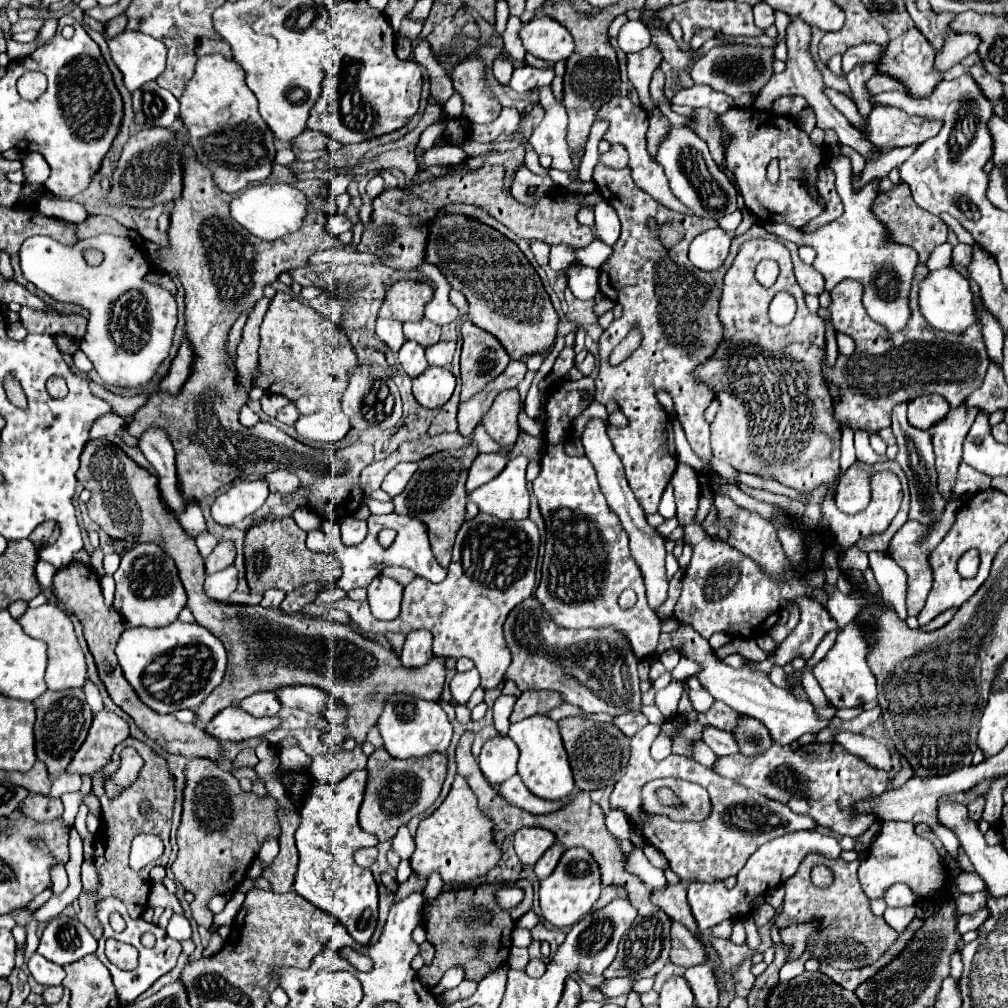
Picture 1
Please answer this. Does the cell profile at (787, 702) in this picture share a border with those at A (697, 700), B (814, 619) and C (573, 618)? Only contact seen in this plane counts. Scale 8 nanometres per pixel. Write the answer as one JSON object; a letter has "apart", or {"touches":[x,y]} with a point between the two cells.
{"A":{"touches":[709,693]},"B":{"touches":[759,671]},"C":{"touches":[657,643]}}

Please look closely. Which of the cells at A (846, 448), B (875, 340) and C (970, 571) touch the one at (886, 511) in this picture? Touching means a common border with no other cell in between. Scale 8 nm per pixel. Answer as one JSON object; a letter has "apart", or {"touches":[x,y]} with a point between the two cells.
{"A":{"touches":[838,460]},"B":{"touches":[834,416]},"C":"apart"}

